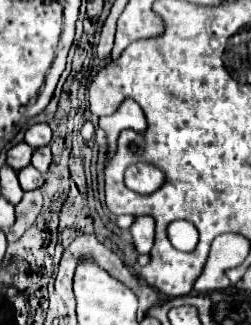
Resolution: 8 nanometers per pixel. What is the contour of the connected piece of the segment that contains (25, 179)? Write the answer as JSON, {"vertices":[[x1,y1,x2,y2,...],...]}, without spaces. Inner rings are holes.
{"vertices":[[27,166,27,168,23,168,23,170,19,170,17,172,19,174,19,184,21,184,21,188,27,192,27,190,37,190,45,180,43,180,43,176,33,168,33,166]]}

